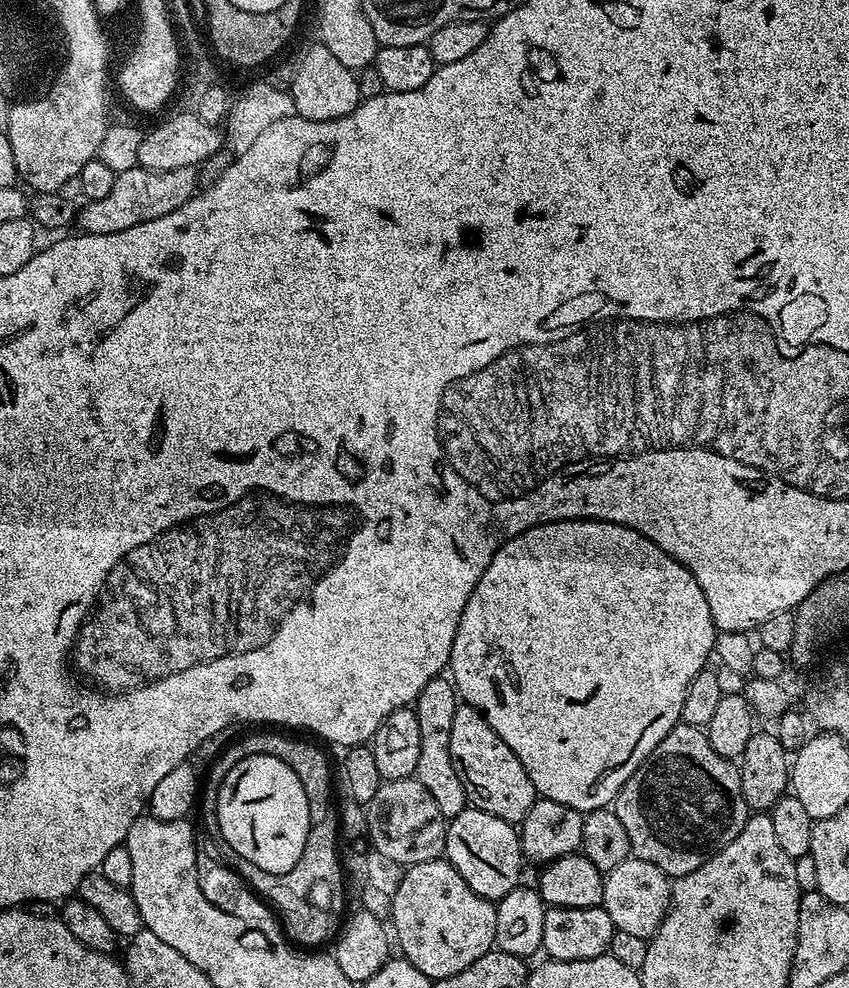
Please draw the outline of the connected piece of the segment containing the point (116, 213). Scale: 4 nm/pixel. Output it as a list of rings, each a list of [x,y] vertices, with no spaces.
[[[178,166],[178,170],[146,170],[134,167],[116,174],[114,190],[106,194],[106,198],[89,200],[78,212],[78,225],[81,233],[118,234],[118,230],[130,230],[130,226],[138,226],[142,222],[154,222],[154,218],[162,218],[162,214],[170,214],[178,210],[178,206],[186,206],[190,198],[198,191],[198,172],[190,166]]]

